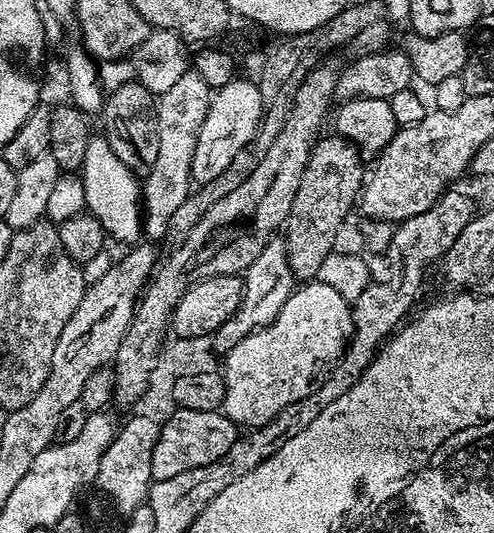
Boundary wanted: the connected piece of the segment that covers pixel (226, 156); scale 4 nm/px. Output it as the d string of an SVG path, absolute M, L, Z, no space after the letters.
M234 80L220 87L210 97L206 119L203 120L196 141L195 154L191 161L192 181L204 184L215 180L215 176L221 175L231 165L231 160L235 160L236 154L257 134L261 126L261 116L261 93L256 81Z

